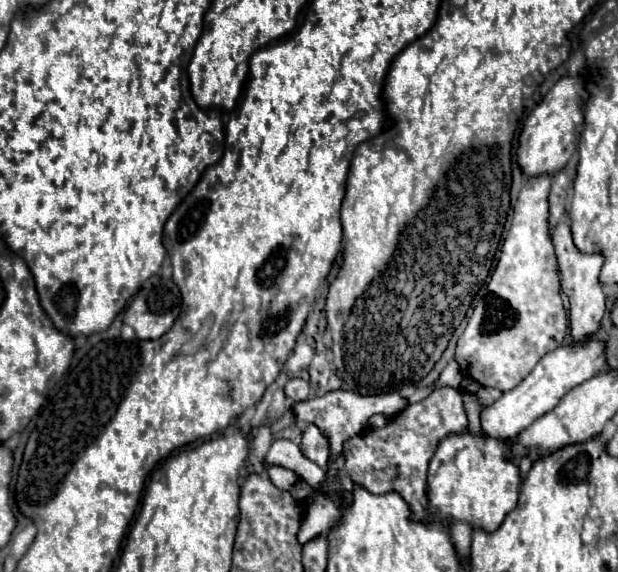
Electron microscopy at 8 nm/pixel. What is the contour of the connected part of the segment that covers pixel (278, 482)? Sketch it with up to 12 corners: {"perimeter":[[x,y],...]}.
{"perimeter":[[266,466],[272,484],[292,490],[298,480],[292,470]]}

